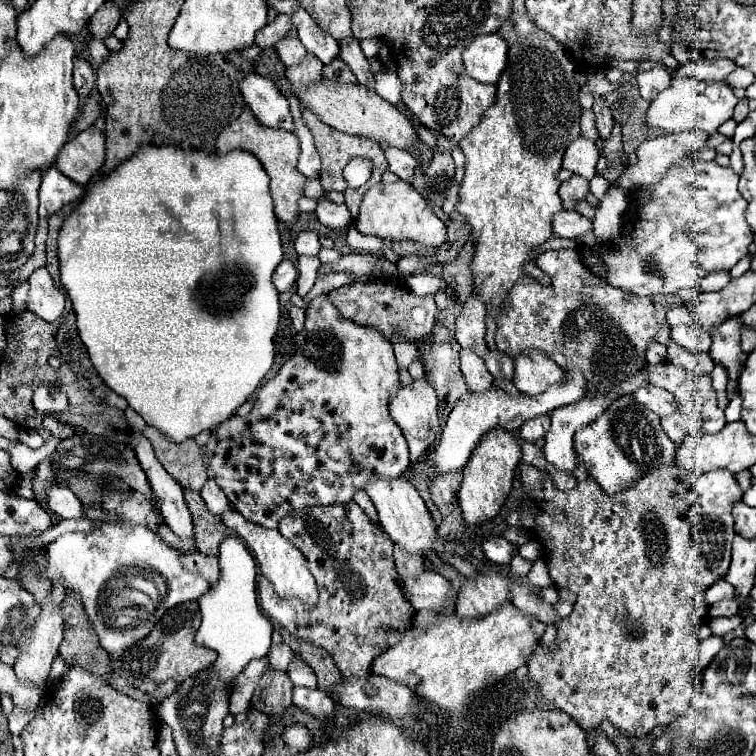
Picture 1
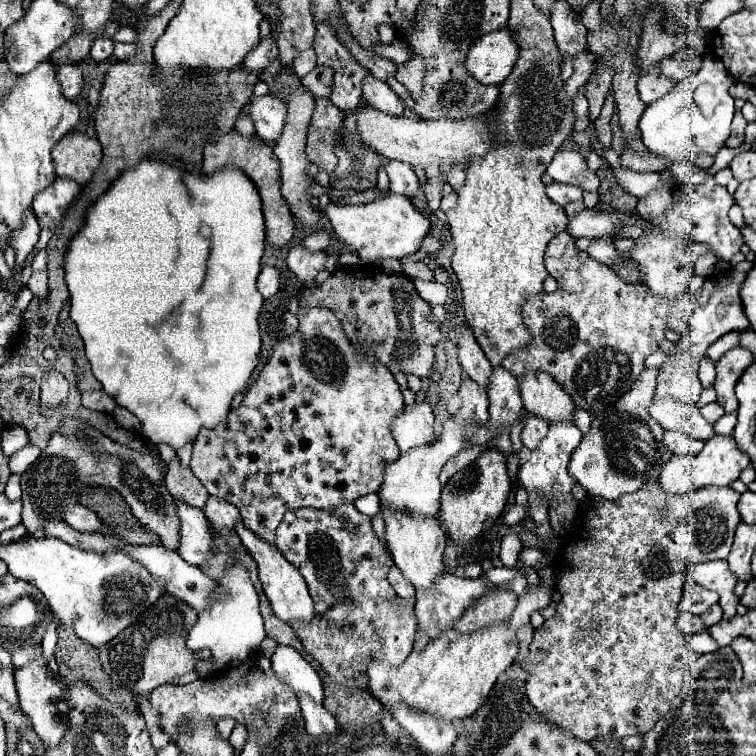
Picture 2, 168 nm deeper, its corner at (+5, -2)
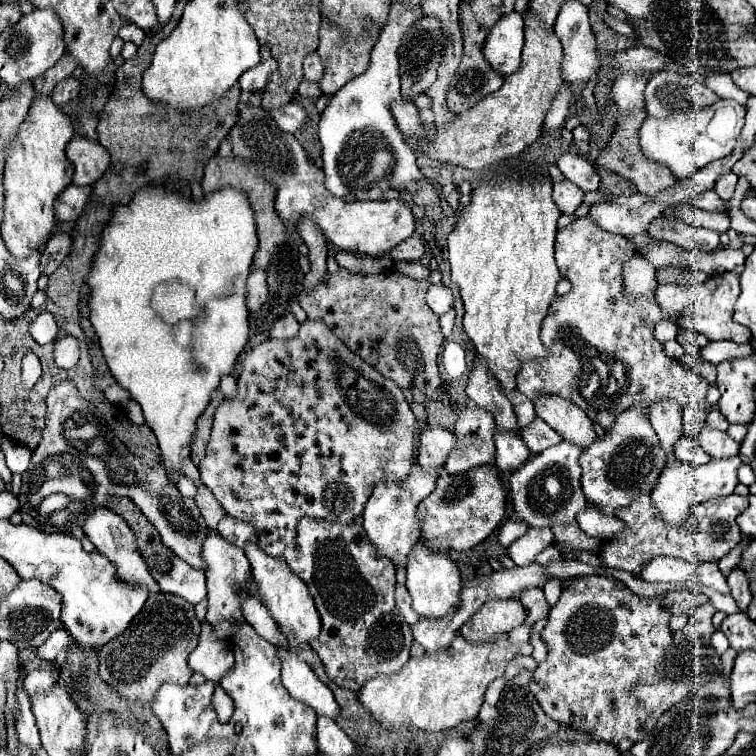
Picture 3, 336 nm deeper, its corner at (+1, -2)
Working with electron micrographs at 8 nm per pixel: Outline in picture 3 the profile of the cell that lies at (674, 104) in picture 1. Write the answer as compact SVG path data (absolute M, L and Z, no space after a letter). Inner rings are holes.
M718 99L712 107L694 113L674 113L668 119L652 119L648 115L638 133L640 149L648 159L666 165L676 179L690 179L708 163L730 155L744 127L744 115L744 105L732 99Z

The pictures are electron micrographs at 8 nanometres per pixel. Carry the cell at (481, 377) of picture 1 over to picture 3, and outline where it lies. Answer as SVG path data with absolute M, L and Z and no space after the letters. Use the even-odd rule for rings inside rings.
M466 407L456 421L456 447L448 455L446 471L462 473L482 465L494 465L494 419L482 407Z

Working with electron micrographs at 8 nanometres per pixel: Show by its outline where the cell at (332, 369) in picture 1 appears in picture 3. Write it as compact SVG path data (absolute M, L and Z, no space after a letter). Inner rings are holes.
M306 319L300 325L300 331L292 339L268 339L262 341L262 345L256 345L250 349L244 357L240 375L238 375L238 391L234 397L220 403L214 415L214 427L210 435L210 443L206 449L204 463L200 463L200 477L204 485L214 493L214 497L220 501L220 505L226 509L226 513L234 519L250 521L256 533L260 535L260 549L264 549L272 557L282 557L288 543L296 537L296 527L302 517L312 519L326 519L332 523L350 523L360 519L364 505L368 501L368 495L374 491L374 483L388 479L388 481L404 481L410 473L410 467L416 461L416 447L418 447L418 421L408 405L408 401L402 395L402 389L396 387L390 379L384 379L374 367L370 367L364 359L360 359L356 353L348 351L348 347L336 339L332 329L324 321L312 321Z

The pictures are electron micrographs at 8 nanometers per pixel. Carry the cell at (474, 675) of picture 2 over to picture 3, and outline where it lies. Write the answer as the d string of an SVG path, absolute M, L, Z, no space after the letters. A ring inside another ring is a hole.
M456 635L450 647L433 655L413 640L410 661L404 669L396 675L380 675L366 681L358 691L358 701L384 727L412 727L428 733L448 731L478 715L484 691L496 677L504 675L506 665L520 651L504 635L492 643L468 643L462 635Z

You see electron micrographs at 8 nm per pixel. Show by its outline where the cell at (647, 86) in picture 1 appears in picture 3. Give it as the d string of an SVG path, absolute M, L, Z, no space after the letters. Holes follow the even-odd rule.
M656 71L644 91L646 111L652 117L668 117L674 111L694 111L716 103L718 95L704 85L702 77L674 71Z

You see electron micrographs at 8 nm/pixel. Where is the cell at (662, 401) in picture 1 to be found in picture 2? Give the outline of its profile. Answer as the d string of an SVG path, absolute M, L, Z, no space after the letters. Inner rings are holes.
M670 397L654 399L652 405L648 407L648 413L660 423L664 433L672 431L680 437L690 435L692 439L702 439L702 441L708 441L714 435L712 425L700 415L698 407L684 405Z

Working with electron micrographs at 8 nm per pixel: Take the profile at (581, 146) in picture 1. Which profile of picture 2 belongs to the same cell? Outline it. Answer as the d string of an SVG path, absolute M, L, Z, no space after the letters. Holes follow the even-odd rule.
M562 149L554 155L552 163L548 165L546 173L560 183L578 185L588 191L596 191L600 181L594 171L588 169L586 159L576 149Z

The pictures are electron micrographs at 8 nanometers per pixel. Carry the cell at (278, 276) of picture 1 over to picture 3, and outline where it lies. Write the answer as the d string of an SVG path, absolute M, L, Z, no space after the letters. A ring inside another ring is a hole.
M250 271L248 281L246 281L246 307L248 311L258 311L262 303L268 297L268 285L266 285L266 273L264 271Z

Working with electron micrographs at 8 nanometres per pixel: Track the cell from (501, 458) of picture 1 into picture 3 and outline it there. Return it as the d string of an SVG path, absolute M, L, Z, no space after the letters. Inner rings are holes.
M476 467L466 473L442 473L436 489L418 505L422 517L420 541L432 551L466 551L484 541L504 517L506 489L498 479L496 467Z

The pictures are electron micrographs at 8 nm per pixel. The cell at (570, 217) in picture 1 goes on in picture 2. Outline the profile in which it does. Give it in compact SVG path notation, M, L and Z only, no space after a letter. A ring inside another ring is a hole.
M584 209L580 213L576 213L574 217L568 219L566 231L578 239L578 237L602 237L602 235L614 235L618 227L618 219L616 213L608 215L608 213L600 213L596 209Z

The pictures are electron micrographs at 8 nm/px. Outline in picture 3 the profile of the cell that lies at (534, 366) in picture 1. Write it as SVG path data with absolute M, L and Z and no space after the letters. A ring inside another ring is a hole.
M544 395L544 399L536 399L534 407L536 407L536 415L544 419L554 431L558 431L562 439L582 449L586 449L596 441L592 421L574 403L568 403L560 397Z

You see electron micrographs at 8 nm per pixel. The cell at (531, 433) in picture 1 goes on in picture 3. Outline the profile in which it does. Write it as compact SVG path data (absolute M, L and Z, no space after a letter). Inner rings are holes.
M536 417L528 427L520 429L520 437L524 439L532 455L538 455L540 451L562 441L562 437L552 427L548 427L540 417Z

